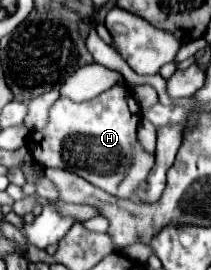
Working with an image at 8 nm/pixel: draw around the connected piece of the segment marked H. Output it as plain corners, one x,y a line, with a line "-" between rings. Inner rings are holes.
114,85
86,103
72,103
68,97
60,97
50,109
48,125
40,133
42,139
30,139
26,145
40,167
70,169
110,195
130,197
154,163
154,157
144,155
142,147
138,145
138,123
140,107
130,97
128,87
-
136,167
140,171
134,171

